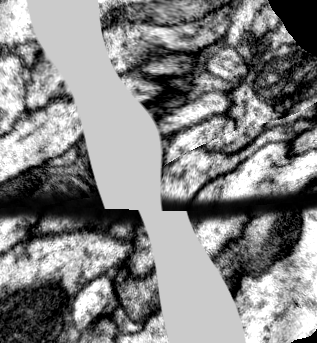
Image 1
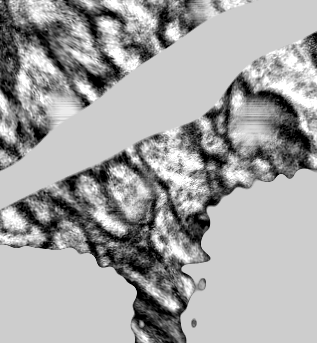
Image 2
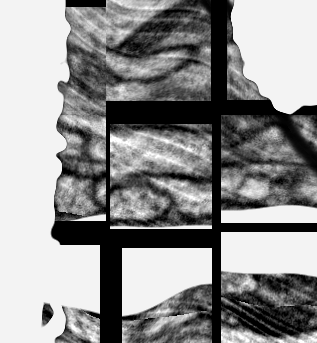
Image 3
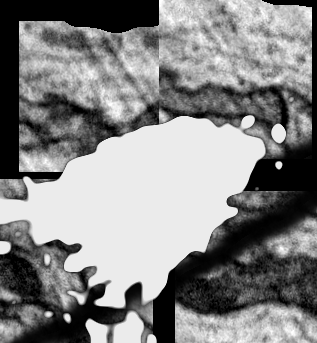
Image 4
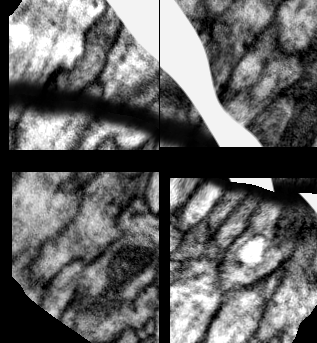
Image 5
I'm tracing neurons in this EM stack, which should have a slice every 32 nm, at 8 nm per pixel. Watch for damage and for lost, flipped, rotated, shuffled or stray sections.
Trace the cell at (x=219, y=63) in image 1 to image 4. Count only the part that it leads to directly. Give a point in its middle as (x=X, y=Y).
(x=28, y=313)

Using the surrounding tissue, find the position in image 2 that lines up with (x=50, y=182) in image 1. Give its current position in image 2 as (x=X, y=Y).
(x=128, y=272)

